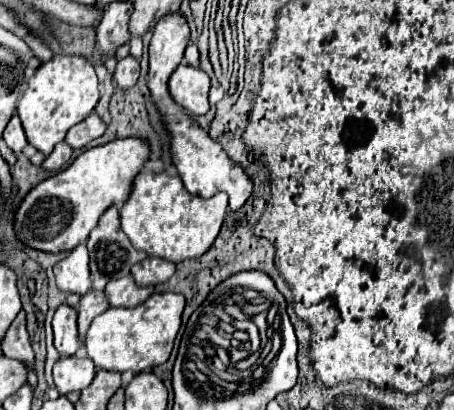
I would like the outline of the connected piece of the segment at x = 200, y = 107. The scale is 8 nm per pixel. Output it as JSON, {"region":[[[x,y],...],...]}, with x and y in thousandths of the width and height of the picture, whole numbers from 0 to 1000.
{"region":[[[394,159],[372,193],[372,227],[421,280],[452,280],[460,271],[460,188],[443,168]]]}

